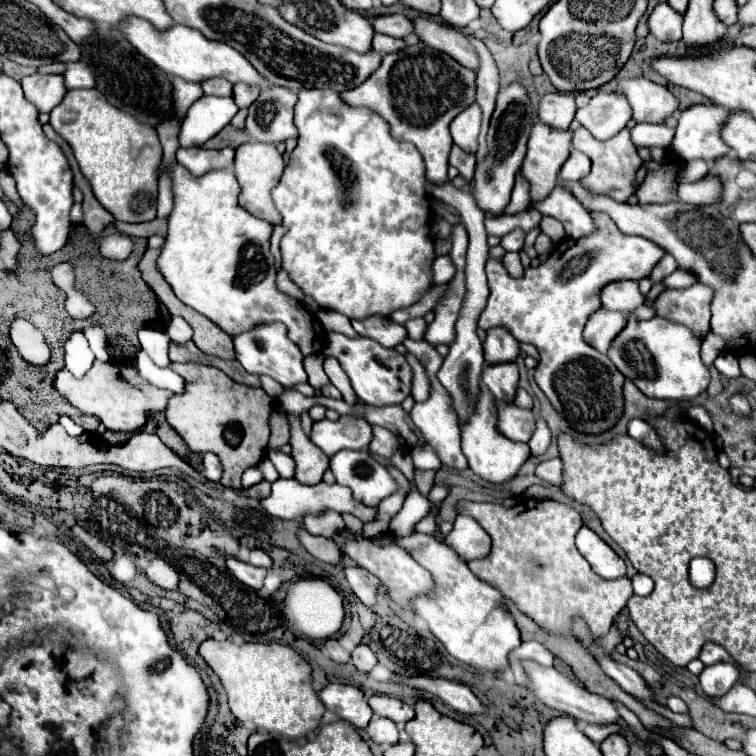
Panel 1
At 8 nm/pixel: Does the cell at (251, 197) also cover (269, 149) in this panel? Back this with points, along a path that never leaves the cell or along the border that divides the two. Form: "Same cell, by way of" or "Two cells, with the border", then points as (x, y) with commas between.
Same cell, by way of (260, 173)

